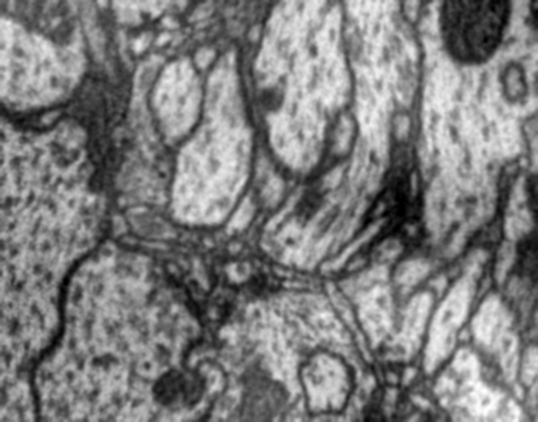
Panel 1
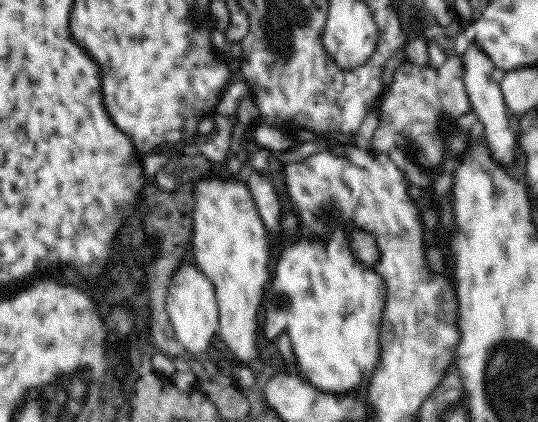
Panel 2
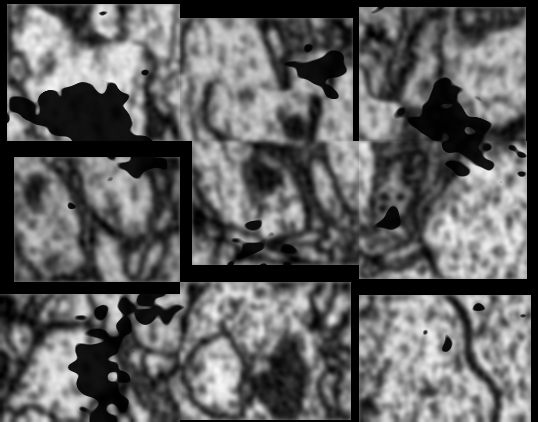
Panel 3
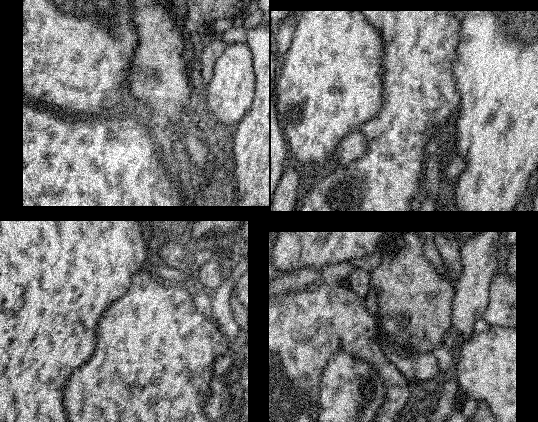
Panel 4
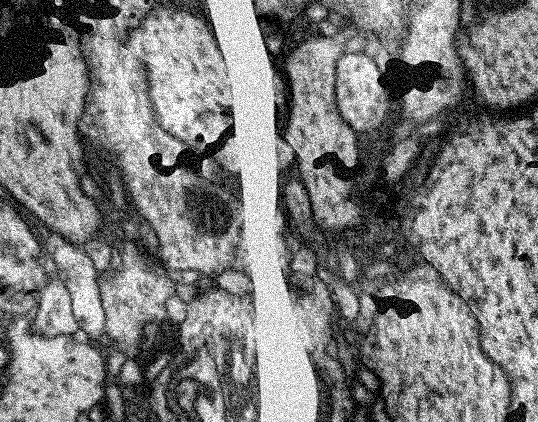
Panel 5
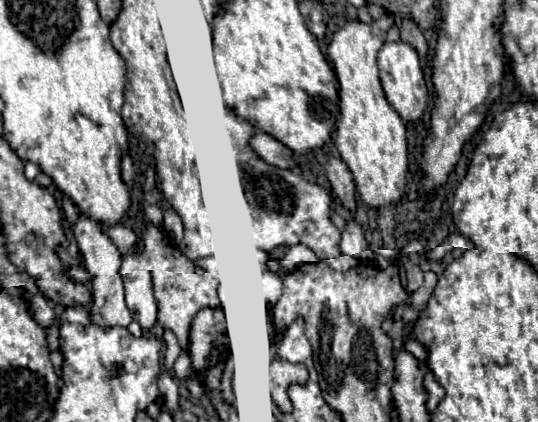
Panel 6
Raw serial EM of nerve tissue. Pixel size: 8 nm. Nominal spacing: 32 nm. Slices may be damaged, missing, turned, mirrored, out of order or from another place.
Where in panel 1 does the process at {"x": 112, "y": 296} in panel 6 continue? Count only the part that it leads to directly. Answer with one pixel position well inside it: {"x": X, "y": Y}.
{"x": 494, "y": 329}

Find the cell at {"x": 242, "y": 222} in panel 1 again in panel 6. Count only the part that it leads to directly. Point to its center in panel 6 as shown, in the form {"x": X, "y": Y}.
{"x": 340, "y": 176}

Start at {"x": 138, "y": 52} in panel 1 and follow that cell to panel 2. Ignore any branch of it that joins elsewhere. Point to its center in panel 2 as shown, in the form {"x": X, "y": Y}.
{"x": 163, "y": 366}

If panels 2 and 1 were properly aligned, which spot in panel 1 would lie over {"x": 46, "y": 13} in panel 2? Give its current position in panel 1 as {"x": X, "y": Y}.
{"x": 10, "y": 384}

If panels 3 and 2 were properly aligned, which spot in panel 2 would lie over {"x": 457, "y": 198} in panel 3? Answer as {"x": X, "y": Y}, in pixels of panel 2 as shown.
{"x": 111, "y": 215}

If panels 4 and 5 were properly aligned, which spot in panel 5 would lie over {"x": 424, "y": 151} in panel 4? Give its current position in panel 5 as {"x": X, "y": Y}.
{"x": 122, "y": 172}

